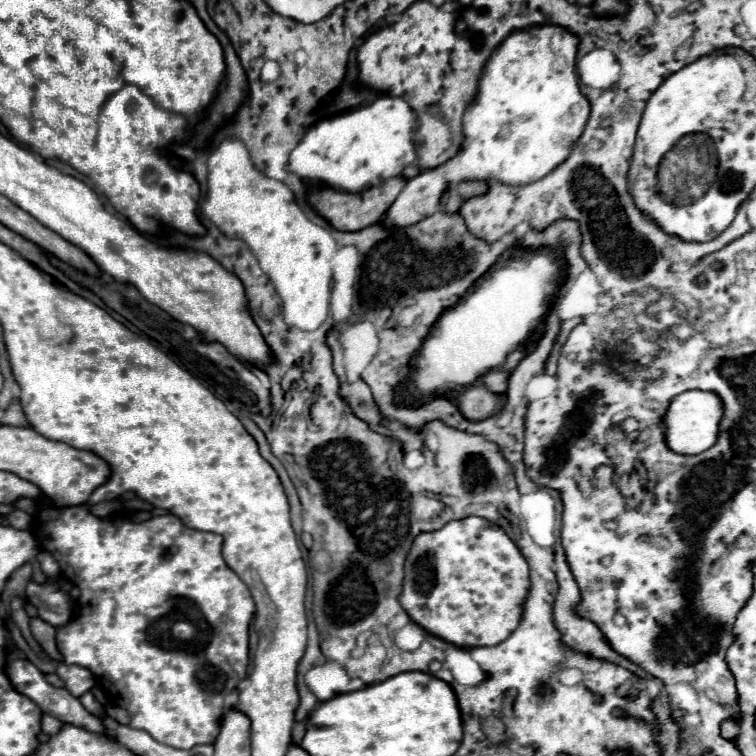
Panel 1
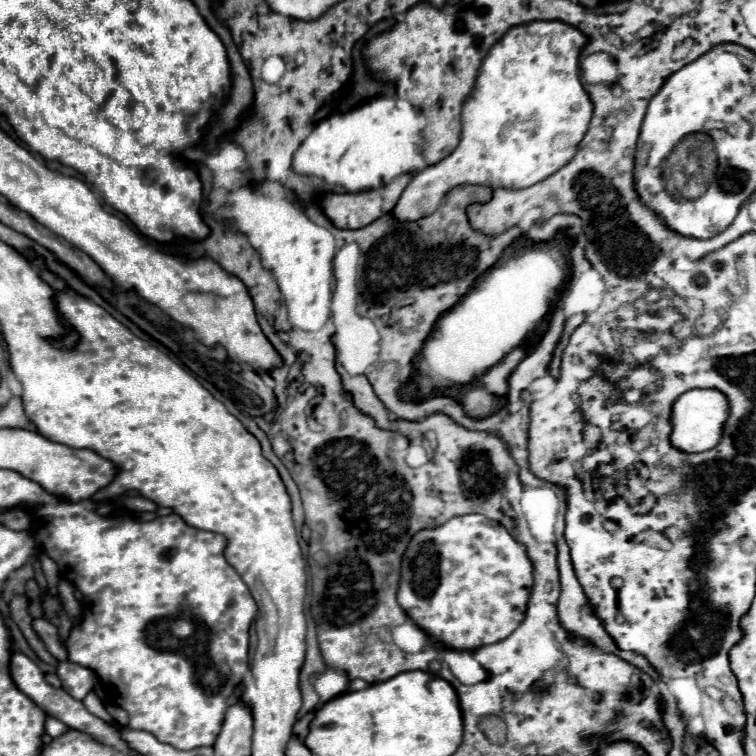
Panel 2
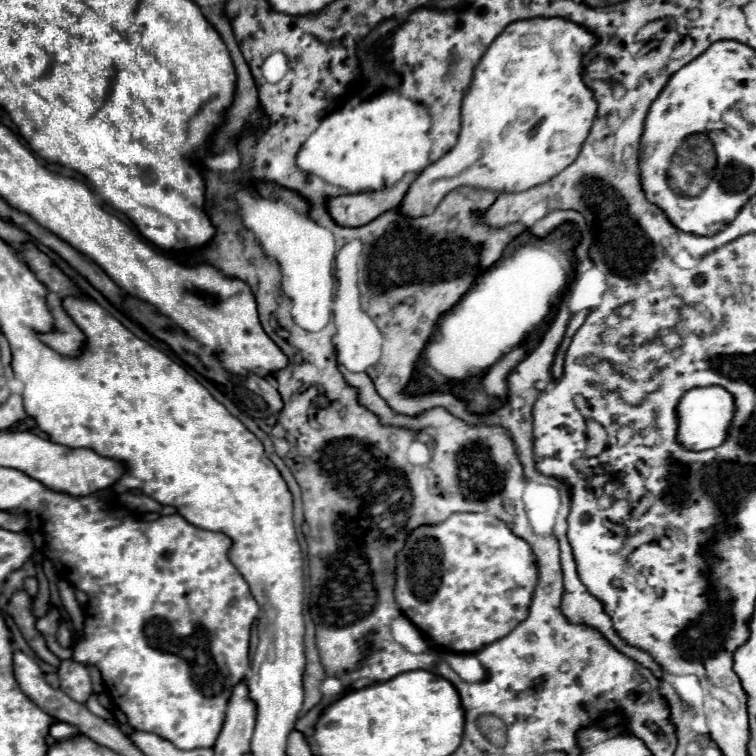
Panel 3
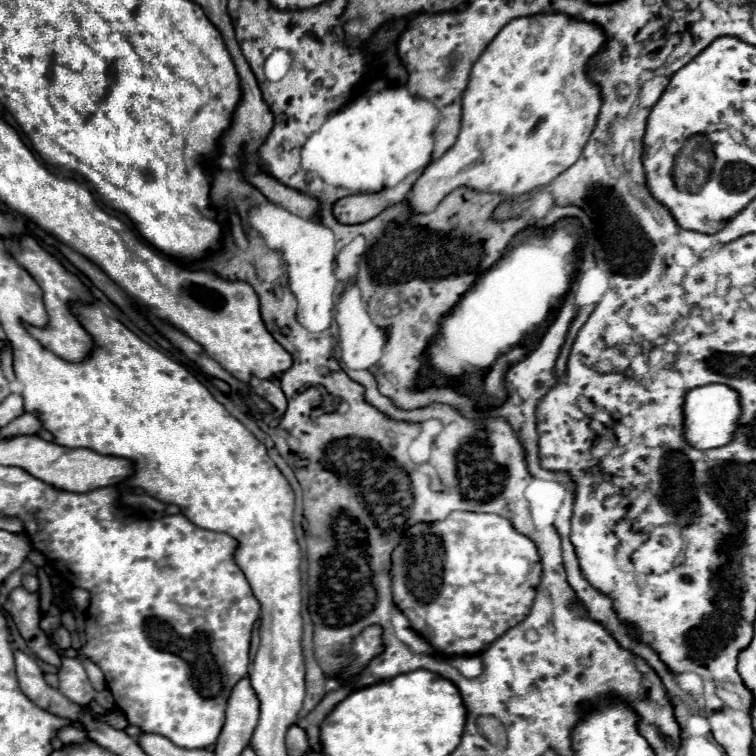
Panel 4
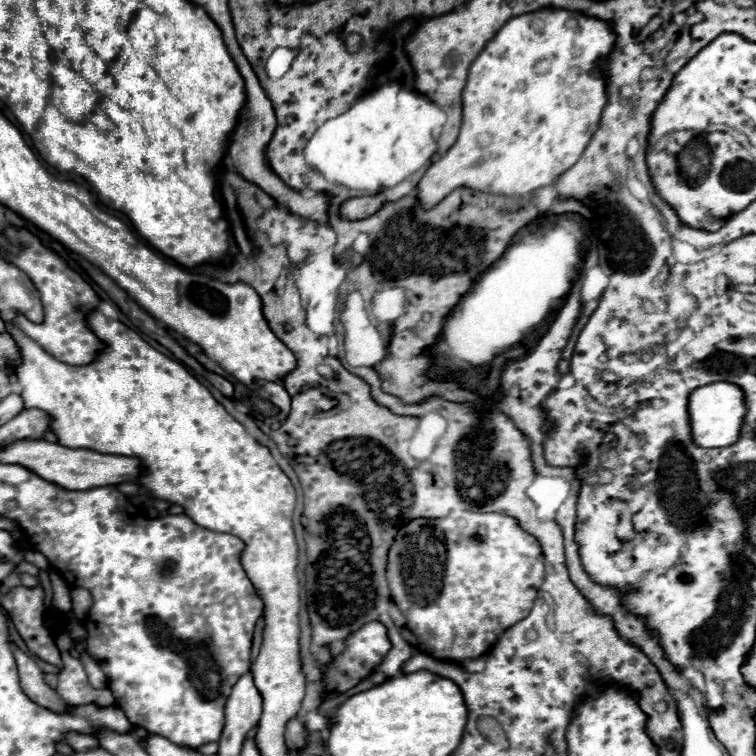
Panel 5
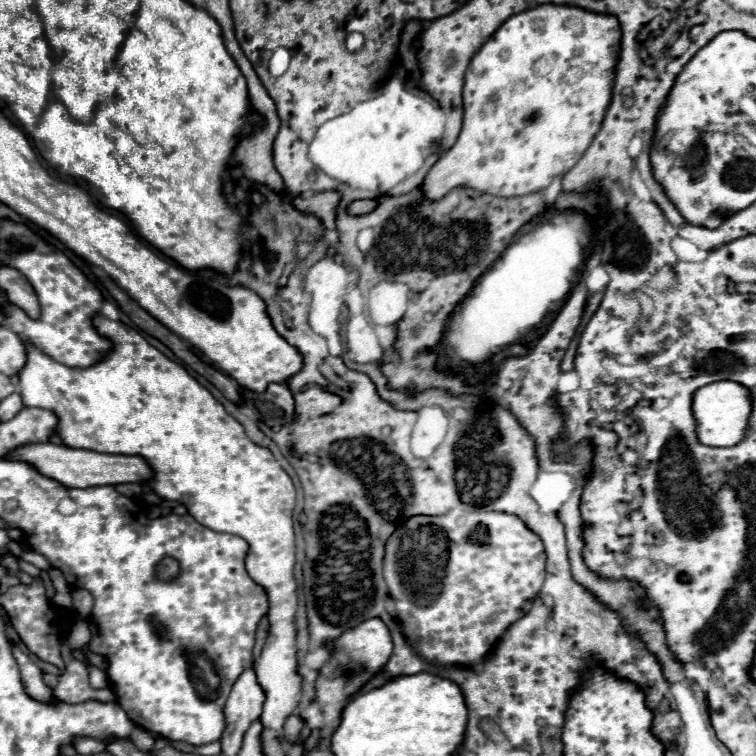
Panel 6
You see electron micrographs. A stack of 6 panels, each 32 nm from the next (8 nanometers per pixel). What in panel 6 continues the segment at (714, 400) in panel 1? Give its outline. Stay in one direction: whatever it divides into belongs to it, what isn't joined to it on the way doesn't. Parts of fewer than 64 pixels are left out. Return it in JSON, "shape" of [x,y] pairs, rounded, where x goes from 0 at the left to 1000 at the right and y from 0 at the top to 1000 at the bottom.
{"shape":[[[955,503],[929,511],[918,519],[915,545],[921,558],[923,585],[931,590],[971,590],[984,579],[984,566],[992,550],[992,524],[989,516],[974,505]]]}

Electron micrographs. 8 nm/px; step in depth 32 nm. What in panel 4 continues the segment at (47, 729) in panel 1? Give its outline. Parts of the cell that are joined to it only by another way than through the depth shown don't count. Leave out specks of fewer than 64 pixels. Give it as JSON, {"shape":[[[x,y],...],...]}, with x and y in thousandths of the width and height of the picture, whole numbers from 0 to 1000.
{"shape":[[[82,960],[74,966],[74,976],[82,979],[85,984],[103,984],[106,979],[116,979],[116,974],[106,966],[106,963],[98,963],[98,960]]]}

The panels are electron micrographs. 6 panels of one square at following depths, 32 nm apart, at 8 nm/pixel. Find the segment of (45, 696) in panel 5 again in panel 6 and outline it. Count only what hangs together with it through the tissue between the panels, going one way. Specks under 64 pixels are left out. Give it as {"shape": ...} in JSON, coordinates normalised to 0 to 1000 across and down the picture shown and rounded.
{"shape":[[[19,857],[19,870],[24,876],[26,884],[26,894],[29,894],[29,907],[34,913],[34,918],[50,929],[66,929],[71,926],[71,915],[58,905],[56,899],[56,886],[26,860]]]}

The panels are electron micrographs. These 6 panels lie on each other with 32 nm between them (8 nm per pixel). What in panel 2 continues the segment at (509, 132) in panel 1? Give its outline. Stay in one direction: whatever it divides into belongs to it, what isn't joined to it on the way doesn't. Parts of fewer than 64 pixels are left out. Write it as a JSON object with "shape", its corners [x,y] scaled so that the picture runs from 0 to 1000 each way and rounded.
{"shape":[[[712,26],[704,32],[675,37],[667,50],[651,61],[635,87],[627,122],[622,124],[611,146],[611,183],[606,196],[582,217],[566,220],[553,228],[526,262],[516,286],[529,296],[550,294],[577,280],[590,254],[601,246],[643,243],[648,249],[696,249],[743,222],[759,206],[762,193],[770,185],[783,156],[783,135],[770,116],[765,93],[765,74],[772,58],[775,53],[767,40],[741,29]]]}

